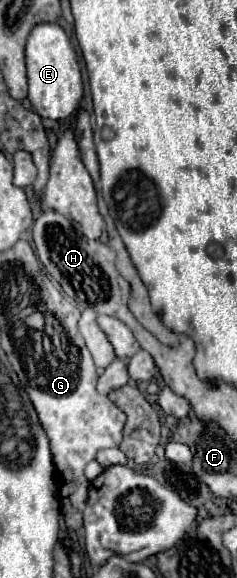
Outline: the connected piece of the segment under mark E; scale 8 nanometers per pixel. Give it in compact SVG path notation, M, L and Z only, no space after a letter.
M40 23L28 35L26 43L26 69L28 69L28 101L32 111L48 119L66 119L72 115L84 95L84 83L76 51L69 37L56 23Z

